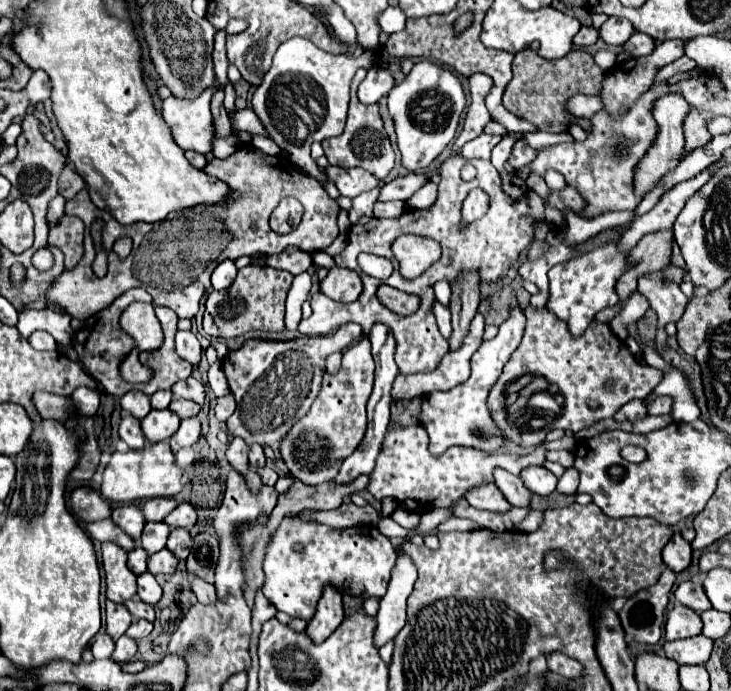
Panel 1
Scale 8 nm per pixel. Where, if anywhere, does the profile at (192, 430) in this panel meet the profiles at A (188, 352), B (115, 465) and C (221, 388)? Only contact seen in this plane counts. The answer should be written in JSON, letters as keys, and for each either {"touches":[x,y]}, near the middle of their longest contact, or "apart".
{"A":"apart","B":{"touches":[170,447]},"C":"apart"}

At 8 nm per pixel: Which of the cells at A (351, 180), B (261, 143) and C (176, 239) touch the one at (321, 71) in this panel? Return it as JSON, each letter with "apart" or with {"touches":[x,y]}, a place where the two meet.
{"A":{"touches":[325,174]},"B":{"touches":[276,143]},"C":{"touches":[302,170]}}

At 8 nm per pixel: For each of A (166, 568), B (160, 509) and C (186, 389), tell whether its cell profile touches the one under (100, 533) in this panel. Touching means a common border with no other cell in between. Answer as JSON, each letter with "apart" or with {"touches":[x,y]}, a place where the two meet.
{"A":"apart","B":"apart","C":"apart"}

